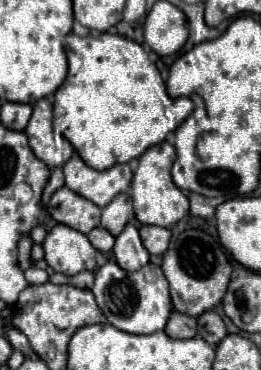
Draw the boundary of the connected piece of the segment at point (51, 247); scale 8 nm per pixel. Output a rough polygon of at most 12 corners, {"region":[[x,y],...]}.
{"region":[[56,224],[44,252],[54,272],[94,270],[90,240]]}

